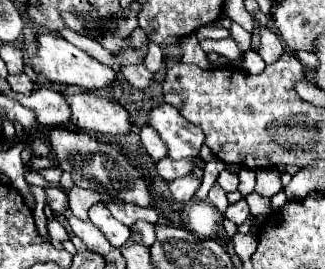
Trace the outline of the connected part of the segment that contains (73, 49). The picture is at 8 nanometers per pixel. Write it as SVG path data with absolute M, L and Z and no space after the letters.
M41 34L39 36L39 50L37 50L37 54L33 58L29 58L25 54L25 62L31 64L33 70L39 76L43 76L45 80L49 80L53 84L79 86L83 90L101 90L101 88L109 88L111 84L117 82L117 72L113 68L101 64L99 60L95 60L93 56L83 52L81 48L69 44L59 34Z

